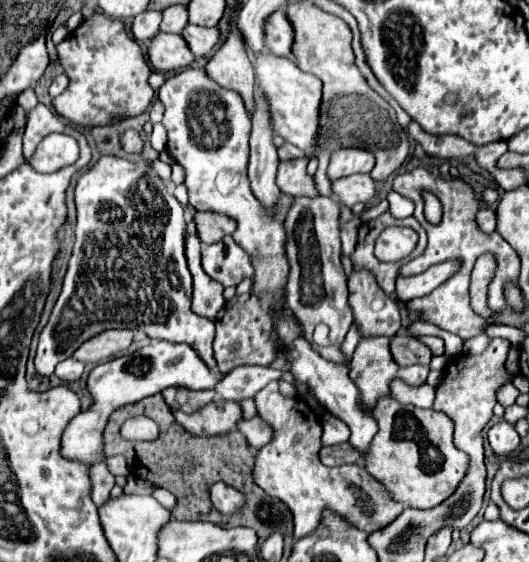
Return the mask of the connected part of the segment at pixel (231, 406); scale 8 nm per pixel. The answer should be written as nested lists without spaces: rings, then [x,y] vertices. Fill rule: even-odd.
[[[215,399],[211,405],[205,405],[195,413],[173,411],[173,415],[177,423],[183,425],[189,433],[209,437],[235,429],[235,425],[241,421],[241,407],[235,401]]]

